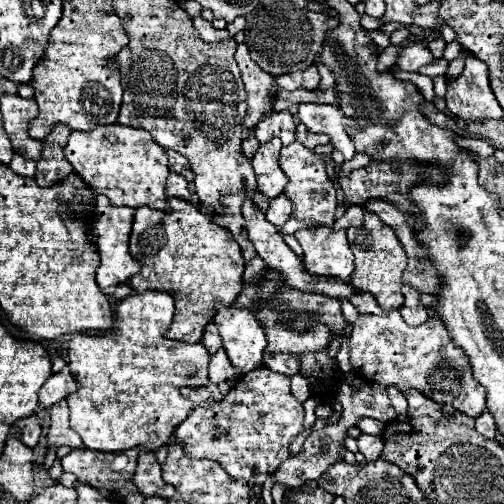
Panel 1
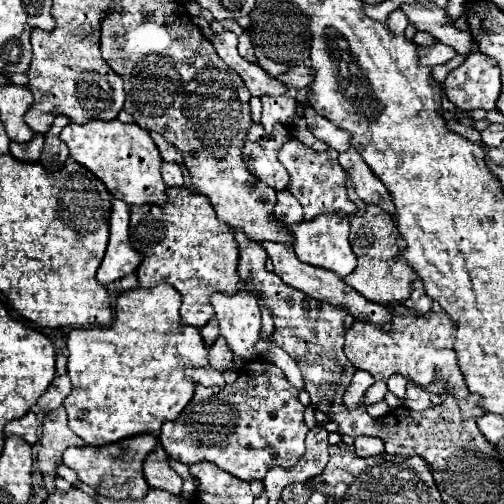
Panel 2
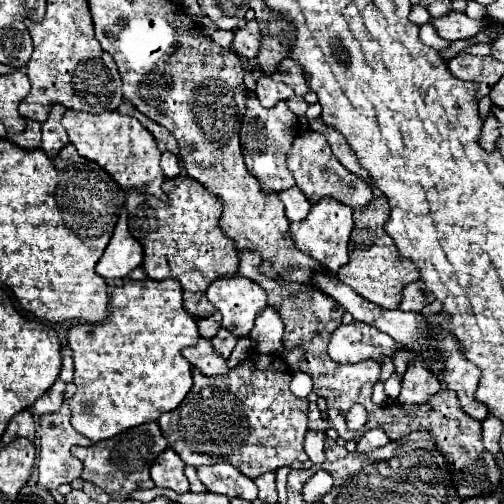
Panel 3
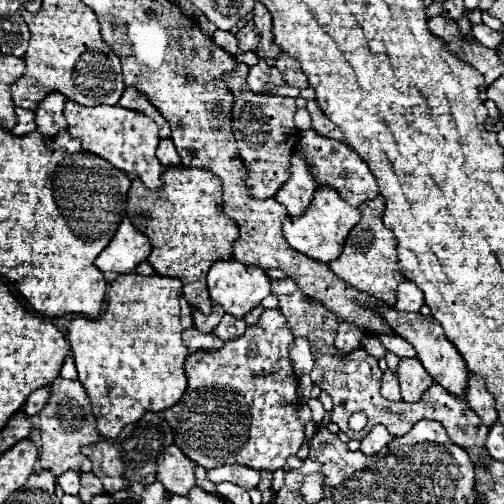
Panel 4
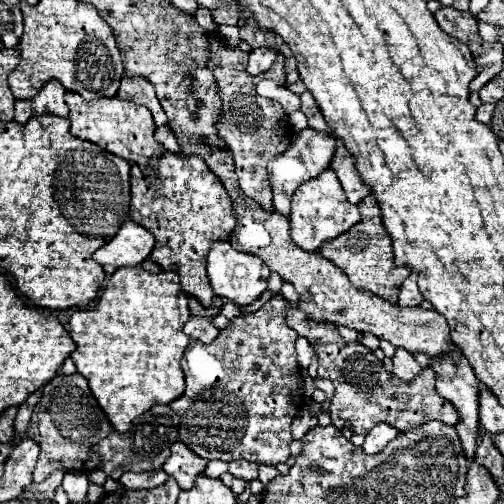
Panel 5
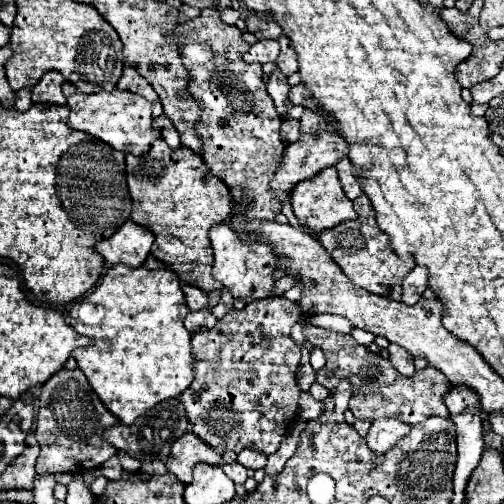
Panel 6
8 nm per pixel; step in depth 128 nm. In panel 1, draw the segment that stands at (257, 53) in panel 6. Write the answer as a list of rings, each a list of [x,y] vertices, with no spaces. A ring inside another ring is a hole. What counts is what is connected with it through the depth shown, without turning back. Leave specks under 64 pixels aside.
[[[284,110],[284,112],[272,112],[272,114],[264,116],[264,120],[258,124],[254,136],[260,144],[264,144],[276,136],[282,140],[282,146],[288,146],[294,142],[294,130],[296,130],[294,118],[288,110]]]

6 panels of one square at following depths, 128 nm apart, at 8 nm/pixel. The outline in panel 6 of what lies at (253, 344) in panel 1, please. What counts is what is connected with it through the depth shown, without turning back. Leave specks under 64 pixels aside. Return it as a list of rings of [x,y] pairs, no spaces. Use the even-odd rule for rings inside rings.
[[[216,224],[210,230],[210,242],[214,250],[214,264],[212,264],[212,276],[224,284],[224,288],[230,290],[230,294],[244,302],[254,302],[260,298],[268,298],[272,294],[274,278],[272,272],[276,270],[276,256],[272,250],[262,242],[244,244],[240,242],[238,232],[230,228],[230,224]]]

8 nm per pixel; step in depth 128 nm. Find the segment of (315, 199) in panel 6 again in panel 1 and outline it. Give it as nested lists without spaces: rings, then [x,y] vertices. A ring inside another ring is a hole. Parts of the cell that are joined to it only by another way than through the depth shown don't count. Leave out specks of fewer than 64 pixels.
[[[308,228],[308,230],[298,230],[296,234],[296,240],[300,242],[300,246],[304,248],[304,264],[306,264],[306,270],[312,274],[312,276],[324,276],[324,278],[338,278],[342,282],[348,284],[350,280],[350,274],[354,272],[354,254],[348,246],[348,240],[346,240],[346,230],[338,230],[334,232],[332,228]]]

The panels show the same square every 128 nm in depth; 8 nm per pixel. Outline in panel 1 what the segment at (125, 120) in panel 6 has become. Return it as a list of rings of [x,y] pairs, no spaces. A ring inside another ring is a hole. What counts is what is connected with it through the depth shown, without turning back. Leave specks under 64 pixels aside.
[[[100,126],[92,132],[72,132],[68,144],[64,148],[66,160],[72,164],[74,172],[96,192],[108,196],[114,206],[130,206],[130,208],[168,208],[166,198],[166,178],[168,158],[166,150],[152,140],[150,132],[132,126]]]

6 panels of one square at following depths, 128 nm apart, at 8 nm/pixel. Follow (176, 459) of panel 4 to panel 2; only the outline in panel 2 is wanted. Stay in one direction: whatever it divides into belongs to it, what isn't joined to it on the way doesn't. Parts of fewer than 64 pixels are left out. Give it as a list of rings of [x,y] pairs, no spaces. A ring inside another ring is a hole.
[[[160,444],[144,460],[144,478],[150,488],[166,490],[174,496],[182,492],[182,478],[168,466],[168,456]]]

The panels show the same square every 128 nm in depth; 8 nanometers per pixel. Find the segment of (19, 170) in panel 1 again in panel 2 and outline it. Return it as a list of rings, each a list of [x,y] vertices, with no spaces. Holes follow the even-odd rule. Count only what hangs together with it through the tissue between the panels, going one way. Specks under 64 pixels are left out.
[[[36,134],[34,140],[28,144],[10,142],[10,154],[20,162],[38,162],[40,150],[42,150],[42,140],[44,140],[42,134]]]

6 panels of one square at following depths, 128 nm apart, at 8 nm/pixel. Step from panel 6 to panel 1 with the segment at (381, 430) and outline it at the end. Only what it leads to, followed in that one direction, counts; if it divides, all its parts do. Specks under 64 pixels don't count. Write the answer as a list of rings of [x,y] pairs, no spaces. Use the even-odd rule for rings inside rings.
[[[360,434],[358,438],[358,450],[360,454],[364,454],[366,460],[378,460],[382,450],[384,450],[384,442],[380,436],[370,436],[370,434]]]

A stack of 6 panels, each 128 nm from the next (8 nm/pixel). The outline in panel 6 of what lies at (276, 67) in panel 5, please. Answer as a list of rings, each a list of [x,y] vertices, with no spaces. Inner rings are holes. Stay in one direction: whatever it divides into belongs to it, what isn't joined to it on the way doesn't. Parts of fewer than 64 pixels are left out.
[[[274,68],[274,72],[268,76],[266,88],[268,88],[268,94],[272,96],[272,100],[274,100],[276,108],[278,108],[278,112],[280,112],[280,116],[286,116],[286,106],[284,104],[286,104],[290,86],[286,82],[286,76],[278,68]]]

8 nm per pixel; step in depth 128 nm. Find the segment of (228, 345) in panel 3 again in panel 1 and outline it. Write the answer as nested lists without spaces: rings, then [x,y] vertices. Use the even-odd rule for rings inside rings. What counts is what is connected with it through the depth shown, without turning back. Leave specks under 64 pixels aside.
[[[220,348],[220,350],[218,350],[216,354],[212,354],[212,358],[210,358],[210,382],[220,384],[220,382],[230,380],[230,378],[234,378],[234,376],[238,376],[238,372],[236,372],[236,368],[232,368],[228,356],[226,356],[224,350]]]

